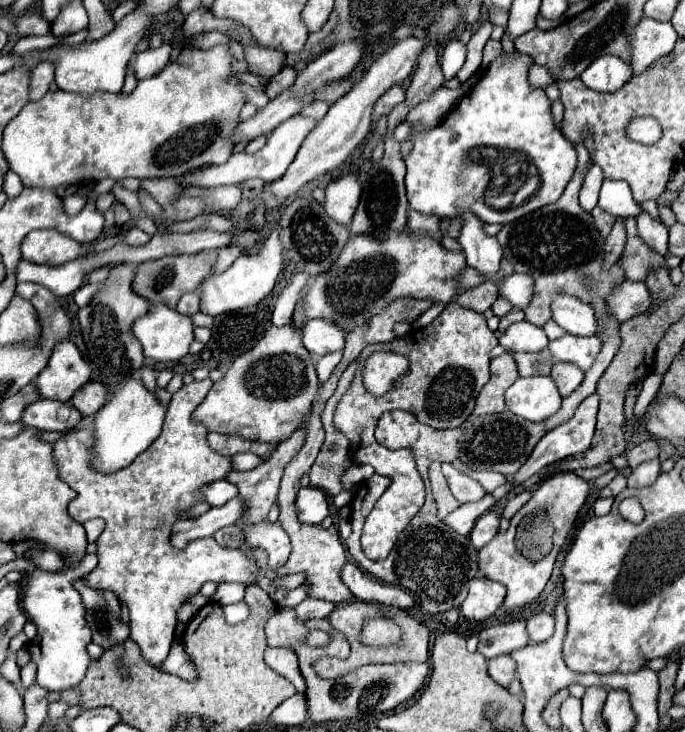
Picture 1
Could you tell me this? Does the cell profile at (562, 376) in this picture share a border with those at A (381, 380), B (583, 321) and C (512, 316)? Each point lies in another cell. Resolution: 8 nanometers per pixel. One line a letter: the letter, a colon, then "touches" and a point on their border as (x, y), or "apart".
A: apart
B: apart
C: apart

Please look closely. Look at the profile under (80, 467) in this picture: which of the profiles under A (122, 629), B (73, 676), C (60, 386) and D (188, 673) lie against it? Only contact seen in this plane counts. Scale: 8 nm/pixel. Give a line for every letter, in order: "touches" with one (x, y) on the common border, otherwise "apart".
A: touches (102, 589)
B: touches (96, 564)
C: apart
D: touches (168, 654)

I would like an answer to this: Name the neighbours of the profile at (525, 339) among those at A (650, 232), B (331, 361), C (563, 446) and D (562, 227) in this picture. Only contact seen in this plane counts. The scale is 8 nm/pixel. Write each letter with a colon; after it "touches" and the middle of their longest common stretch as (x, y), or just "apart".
A: apart
B: apart
C: apart
D: touches (533, 324)

